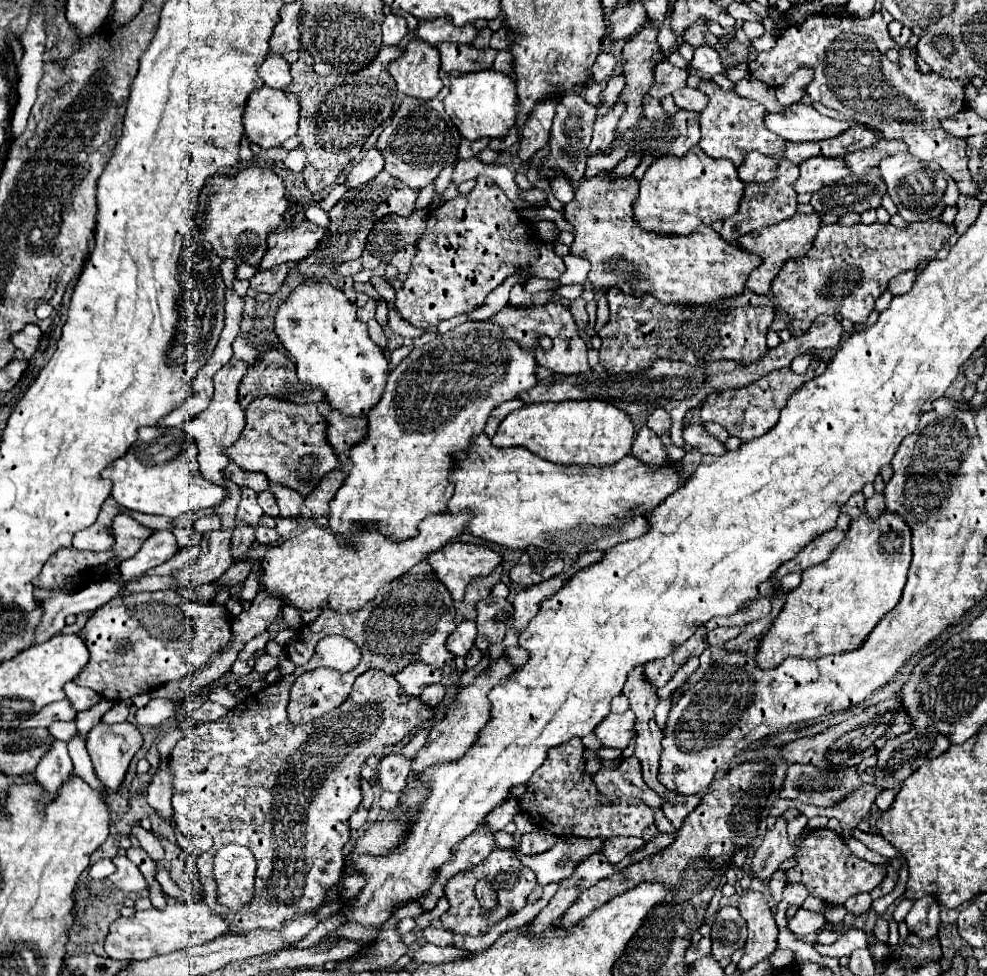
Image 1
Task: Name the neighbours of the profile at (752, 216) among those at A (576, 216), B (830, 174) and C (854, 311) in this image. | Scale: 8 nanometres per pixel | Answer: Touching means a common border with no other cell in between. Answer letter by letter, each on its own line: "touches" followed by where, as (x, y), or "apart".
A: touches (725, 239)
B: touches (795, 181)
C: apart

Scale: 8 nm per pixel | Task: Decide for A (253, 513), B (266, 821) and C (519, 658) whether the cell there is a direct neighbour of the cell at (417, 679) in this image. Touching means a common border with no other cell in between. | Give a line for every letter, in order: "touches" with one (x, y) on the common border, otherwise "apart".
A: apart
B: touches (402, 689)
C: apart

